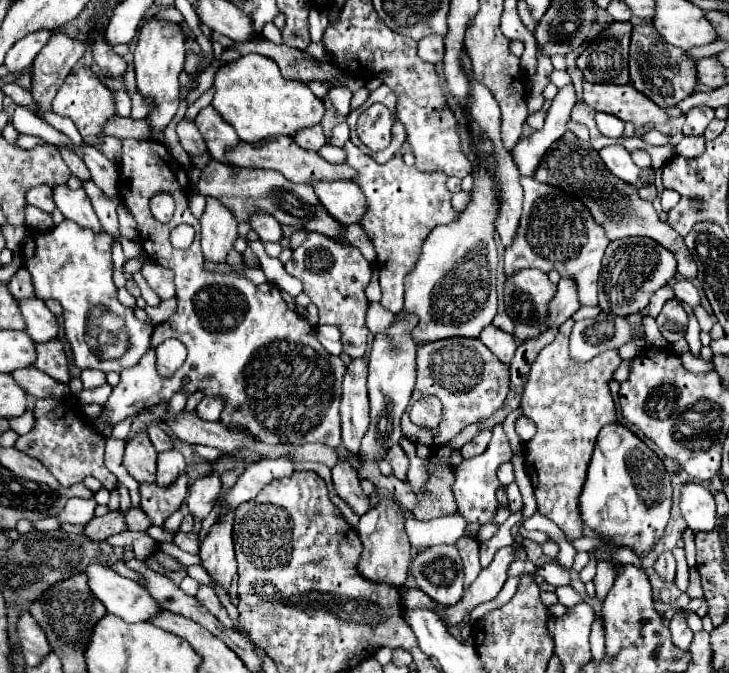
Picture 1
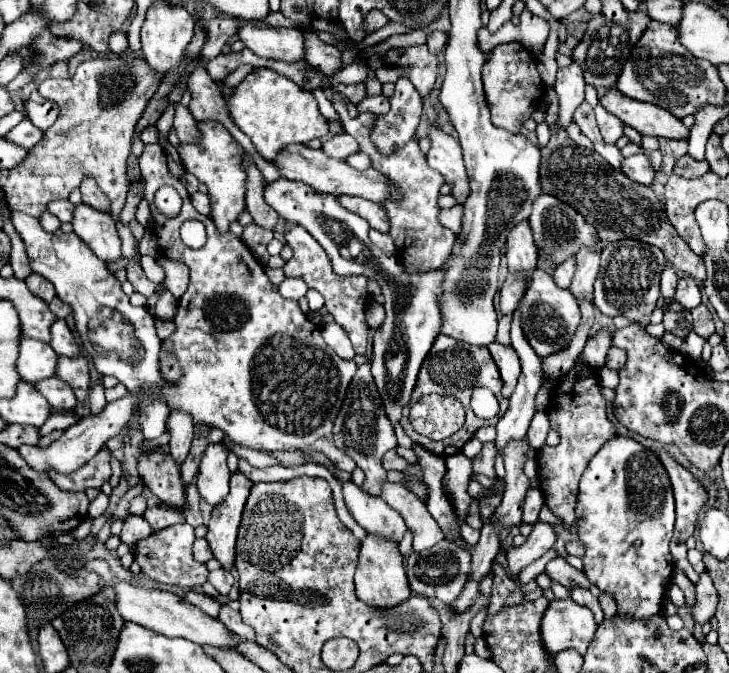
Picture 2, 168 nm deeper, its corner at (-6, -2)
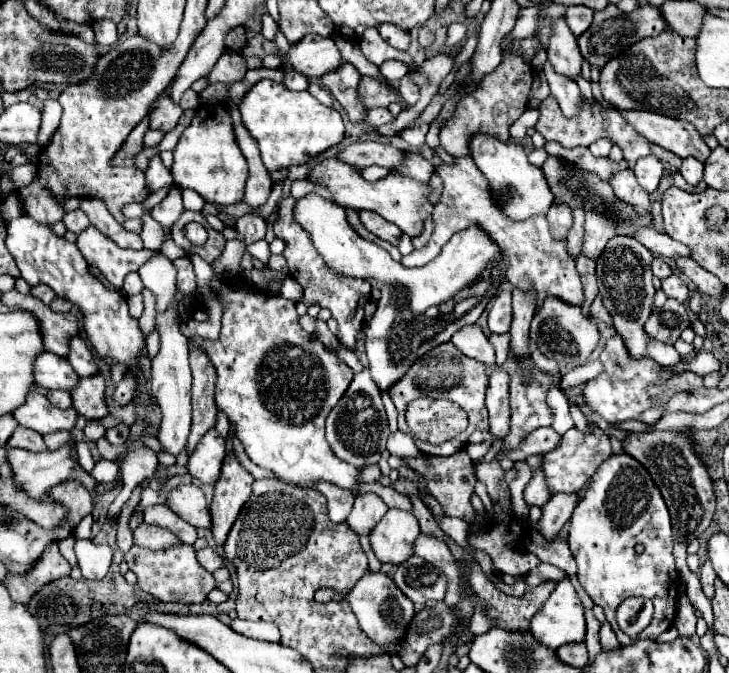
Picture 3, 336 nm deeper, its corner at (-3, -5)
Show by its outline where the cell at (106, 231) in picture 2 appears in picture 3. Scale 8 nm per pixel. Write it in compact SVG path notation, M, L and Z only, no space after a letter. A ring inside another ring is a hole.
M91 225L85 231L81 231L81 235L77 235L77 247L87 259L87 263L91 267L101 269L101 273L117 289L121 289L123 279L129 271L139 271L139 267L145 261L149 261L153 255L159 253L149 249L133 251L133 249L117 247L117 243L113 243L107 235L103 235Z

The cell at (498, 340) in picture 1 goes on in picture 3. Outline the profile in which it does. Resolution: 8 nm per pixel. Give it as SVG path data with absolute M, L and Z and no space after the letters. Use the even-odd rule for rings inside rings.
M495 367L489 379L489 389L487 389L487 409L489 409L489 423L491 423L491 433L497 435L499 439L509 433L509 375L501 367Z

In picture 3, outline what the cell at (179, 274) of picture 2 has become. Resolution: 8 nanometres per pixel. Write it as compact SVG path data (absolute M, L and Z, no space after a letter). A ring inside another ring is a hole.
M179 257L173 261L175 269L177 269L177 291L183 293L185 297L191 295L197 287L195 283L195 273L193 273L193 265L189 261L189 257Z

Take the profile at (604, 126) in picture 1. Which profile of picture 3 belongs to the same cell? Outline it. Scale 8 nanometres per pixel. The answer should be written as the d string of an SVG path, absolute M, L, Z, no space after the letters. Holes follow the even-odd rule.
M599 139L599 141L591 143L589 149L591 149L591 153L593 153L595 157L607 157L609 151L611 151L611 145L613 145L613 143L609 143L609 139Z

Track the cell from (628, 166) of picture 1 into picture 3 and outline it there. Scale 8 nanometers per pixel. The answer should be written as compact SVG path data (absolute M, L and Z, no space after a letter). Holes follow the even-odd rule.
M647 155L647 157L641 157L635 167L633 167L633 173L637 177L637 183L647 191L647 193L653 193L659 185L659 179L663 175L663 163L655 157L655 155Z

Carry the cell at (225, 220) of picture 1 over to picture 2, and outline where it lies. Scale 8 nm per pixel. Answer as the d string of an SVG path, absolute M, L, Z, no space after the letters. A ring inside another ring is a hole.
M218 122L198 124L200 140L194 144L180 144L178 154L182 168L194 174L202 184L208 186L208 196L212 202L212 220L218 226L218 232L228 232L228 226L238 220L244 210L244 194L246 194L246 170L242 146L230 136L230 132Z

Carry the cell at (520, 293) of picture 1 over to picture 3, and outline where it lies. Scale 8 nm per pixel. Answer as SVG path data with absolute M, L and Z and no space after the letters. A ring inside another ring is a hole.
M545 299L539 311L533 315L531 321L531 339L539 347L539 351L563 365L583 365L591 351L597 347L599 331L597 325L591 319L585 319L579 307L573 307L571 303L561 303L561 299Z

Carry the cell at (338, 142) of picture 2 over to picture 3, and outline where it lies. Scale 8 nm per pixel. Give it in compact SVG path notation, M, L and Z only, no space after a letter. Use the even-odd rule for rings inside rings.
M355 141L339 153L339 159L355 169L363 169L369 165L381 165L393 171L401 163L403 153L391 145L383 145L375 141Z

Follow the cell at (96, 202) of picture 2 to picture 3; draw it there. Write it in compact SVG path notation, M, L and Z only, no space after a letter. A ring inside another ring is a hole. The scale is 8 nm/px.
M81 199L79 209L85 211L85 215L89 215L89 221L101 231L105 233L109 239L113 239L119 247L127 247L127 249L143 249L143 241L139 237L139 233L131 233L125 231L115 219L113 215L107 211L107 207L99 201L99 199Z

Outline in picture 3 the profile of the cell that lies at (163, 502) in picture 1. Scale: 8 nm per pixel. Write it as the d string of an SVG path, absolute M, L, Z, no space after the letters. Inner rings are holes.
M195 347L189 351L189 361L193 371L193 427L187 443L187 455L195 451L201 437L217 423L217 407L213 401L215 369L209 359Z

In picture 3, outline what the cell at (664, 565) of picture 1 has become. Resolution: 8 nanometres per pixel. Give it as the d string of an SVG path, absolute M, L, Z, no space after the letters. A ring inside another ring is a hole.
M681 589L677 599L677 619L673 619L673 625L679 629L679 635L691 637L695 633L695 623L697 623L695 607L689 603L685 589Z

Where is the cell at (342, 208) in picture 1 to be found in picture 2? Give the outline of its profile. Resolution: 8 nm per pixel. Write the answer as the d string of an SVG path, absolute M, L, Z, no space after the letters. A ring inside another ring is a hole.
M340 196L340 204L346 210L350 210L350 212L362 216L364 220L368 220L368 224L372 228L376 228L376 230L380 230L384 234L390 230L388 214L386 214L382 204L376 204L376 202L370 202L370 200L356 200L352 196Z

